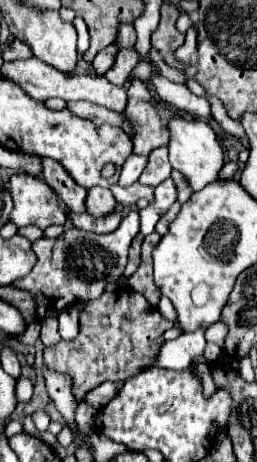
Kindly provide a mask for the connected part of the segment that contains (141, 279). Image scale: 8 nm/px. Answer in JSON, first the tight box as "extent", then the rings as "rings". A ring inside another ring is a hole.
{"extent":[128,232,160,306],"rings":[[[152,232],[150,236],[144,238],[142,244],[142,262],[138,266],[138,270],[134,272],[134,276],[128,280],[128,286],[140,294],[144,294],[144,298],[152,304],[158,306],[160,302],[160,290],[156,290],[156,284],[152,280],[152,250],[156,248],[156,244],[160,242],[160,234]]]}

